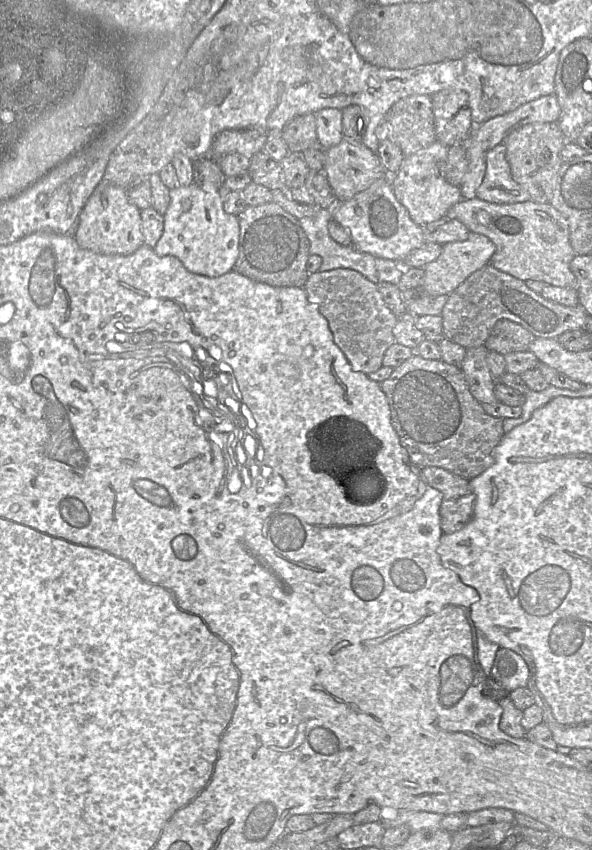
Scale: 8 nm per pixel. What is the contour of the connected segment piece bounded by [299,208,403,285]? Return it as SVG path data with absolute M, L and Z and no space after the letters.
M321 208L313 217L303 217L299 219L300 225L310 240L310 255L317 254L322 257L322 265L319 271L328 271L336 268L347 268L355 270L364 275L368 280L377 284L379 281L399 284L403 275L403 266L401 263L386 259L375 258L369 253L357 250L353 245L341 245L336 242L330 235L328 225L333 219L332 209Z

